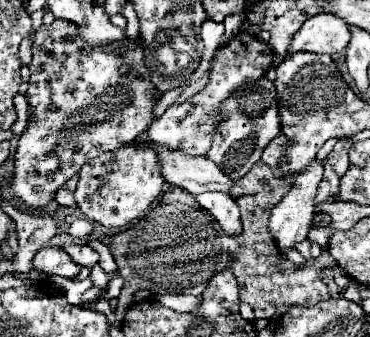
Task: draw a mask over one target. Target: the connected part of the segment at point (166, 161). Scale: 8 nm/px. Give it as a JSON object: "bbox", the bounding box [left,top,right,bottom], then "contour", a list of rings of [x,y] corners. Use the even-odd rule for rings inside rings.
{"bbox":[154,144,234,196],"contour":[[[154,144],[154,152],[158,154],[158,166],[164,180],[194,196],[208,190],[228,192],[234,184],[224,172],[220,172],[220,168],[214,166],[212,160],[206,160],[204,156],[190,156],[158,144]]]}

